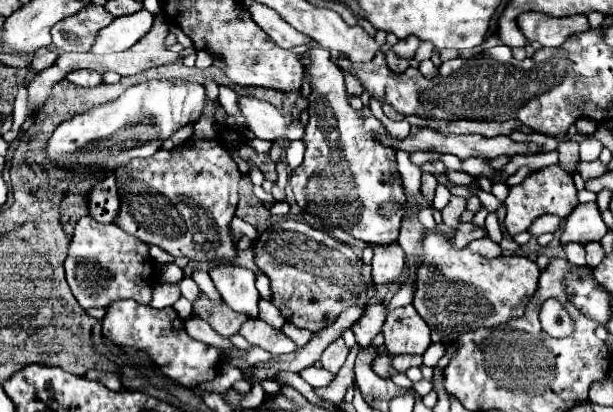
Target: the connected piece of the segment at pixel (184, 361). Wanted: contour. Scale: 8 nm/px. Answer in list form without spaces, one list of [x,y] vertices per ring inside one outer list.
[[[118,300],[108,308],[106,318],[102,320],[104,322],[102,332],[104,338],[116,346],[130,346],[136,350],[144,350],[158,366],[158,370],[162,370],[164,376],[194,390],[200,382],[214,380],[216,364],[222,360],[222,350],[190,338],[184,328],[174,330],[172,326],[174,318],[178,318],[178,314],[172,306],[156,310],[152,306],[142,306],[134,300]]]

